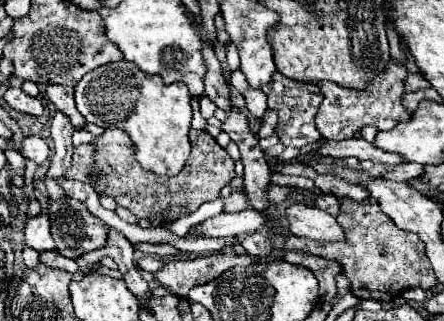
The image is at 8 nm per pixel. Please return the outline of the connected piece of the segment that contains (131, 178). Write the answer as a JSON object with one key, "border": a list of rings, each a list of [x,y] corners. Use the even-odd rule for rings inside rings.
{"border":[[[104,129],[100,137],[96,137],[96,183],[90,183],[98,195],[110,195],[116,199],[120,207],[126,207],[138,219],[152,215],[168,215],[168,219],[176,221],[184,215],[194,213],[204,201],[216,201],[222,187],[236,177],[234,161],[230,155],[216,143],[208,131],[190,129],[189,139],[192,153],[176,177],[156,177],[140,167],[132,155],[132,143],[128,135],[120,129]]]}

